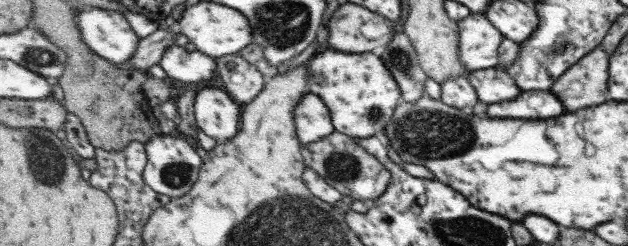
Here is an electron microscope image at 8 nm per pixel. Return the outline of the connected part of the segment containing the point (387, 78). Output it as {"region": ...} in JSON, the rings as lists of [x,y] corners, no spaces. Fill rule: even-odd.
{"region":[[[323,47],[309,60],[308,71],[308,91],[323,98],[330,107],[336,131],[345,135],[383,136],[384,129],[403,101],[402,89],[379,52],[351,54]],[[317,73],[322,73],[325,79],[317,79]]]}

